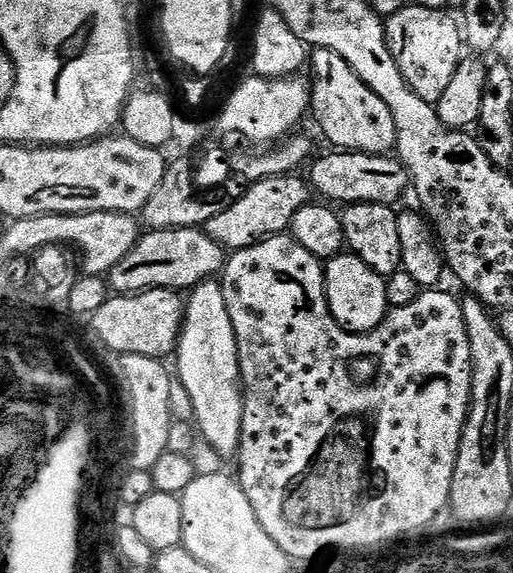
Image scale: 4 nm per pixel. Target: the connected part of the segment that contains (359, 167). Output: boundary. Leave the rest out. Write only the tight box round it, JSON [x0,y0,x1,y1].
[307,152,407,204]

